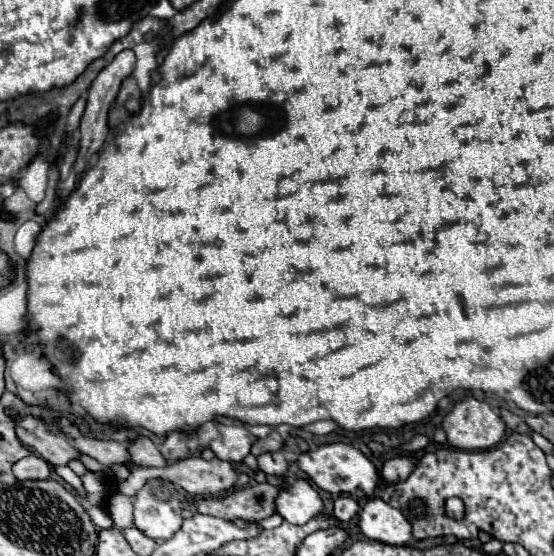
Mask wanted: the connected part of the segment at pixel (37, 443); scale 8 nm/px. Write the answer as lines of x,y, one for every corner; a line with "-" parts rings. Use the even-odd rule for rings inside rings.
33,417
19,421
17,437
27,447
31,447
39,455
43,455
43,459
47,463
51,463
53,467
67,465
69,461
79,459
79,455
81,455
81,451
71,443
71,439
67,439
65,435
49,433
47,427
39,419
33,419

